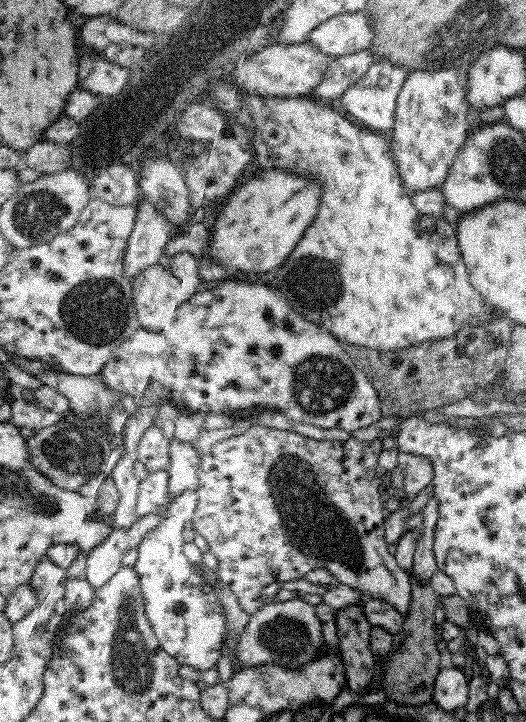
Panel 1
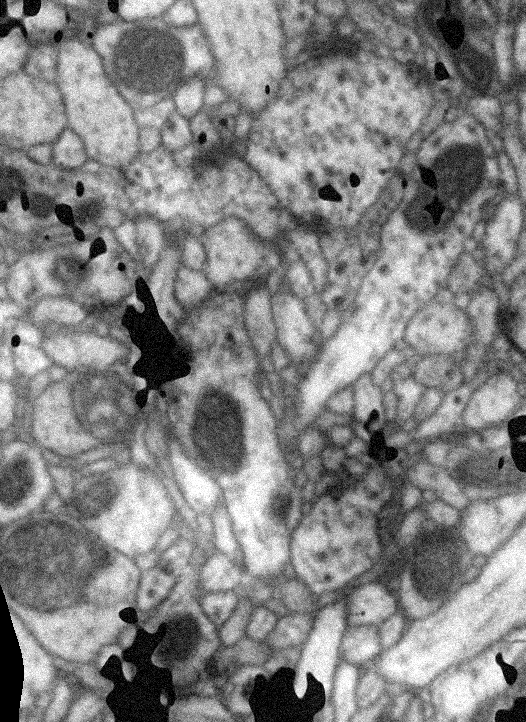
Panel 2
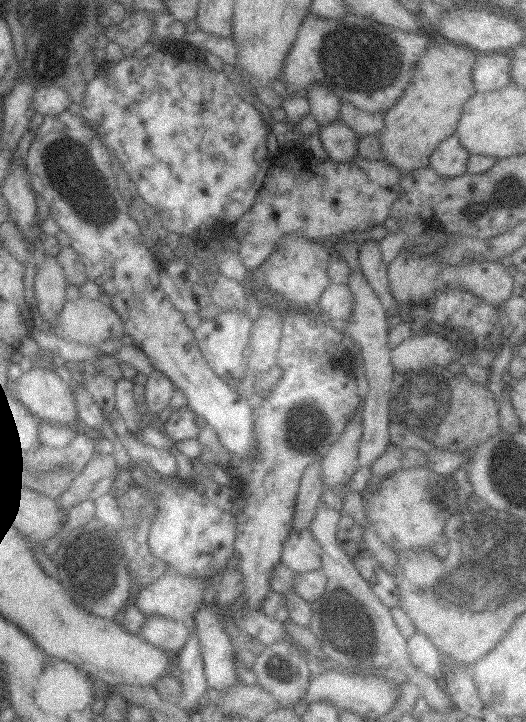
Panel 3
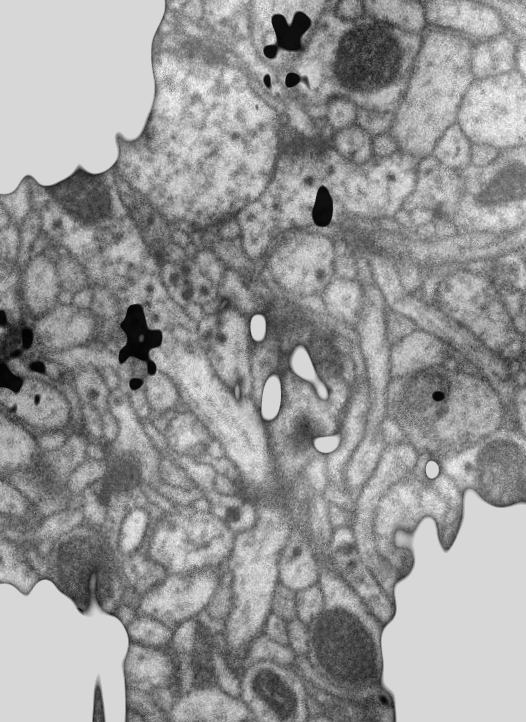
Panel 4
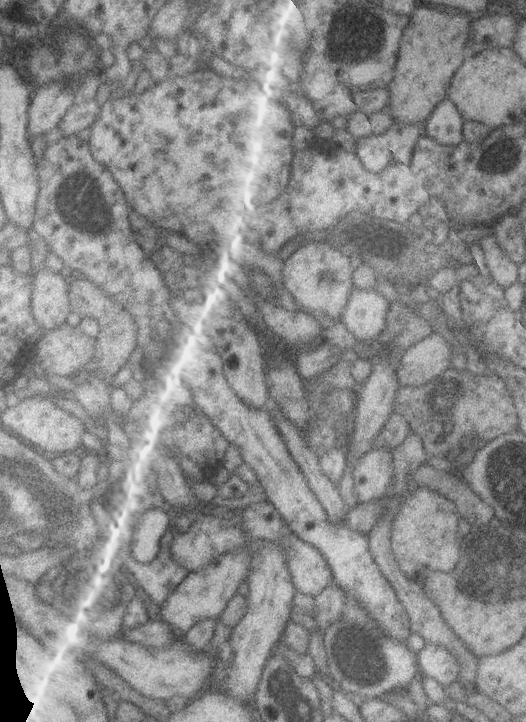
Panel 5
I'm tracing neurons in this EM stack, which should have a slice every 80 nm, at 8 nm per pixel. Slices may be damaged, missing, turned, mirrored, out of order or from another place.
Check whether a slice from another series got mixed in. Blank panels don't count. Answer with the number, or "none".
1

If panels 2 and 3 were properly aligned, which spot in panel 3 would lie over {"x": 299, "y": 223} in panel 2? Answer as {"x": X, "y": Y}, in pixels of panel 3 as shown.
{"x": 222, "y": 234}

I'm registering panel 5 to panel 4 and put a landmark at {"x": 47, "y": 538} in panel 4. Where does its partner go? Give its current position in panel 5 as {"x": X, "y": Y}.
{"x": 56, "y": 561}

